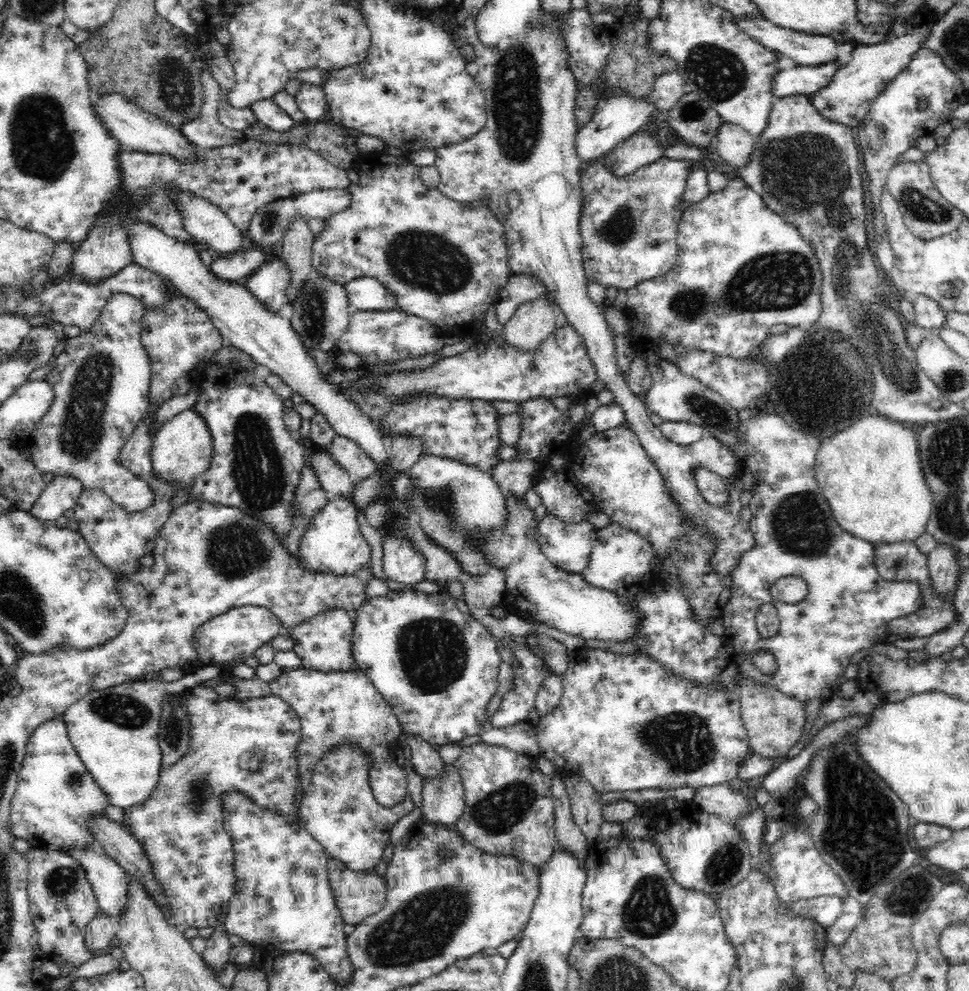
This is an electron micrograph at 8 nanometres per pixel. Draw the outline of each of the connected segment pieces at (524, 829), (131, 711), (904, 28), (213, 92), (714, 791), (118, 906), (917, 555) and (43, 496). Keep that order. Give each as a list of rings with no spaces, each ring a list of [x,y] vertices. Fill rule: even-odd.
[[[477,743],[464,747],[460,758],[453,764],[460,772],[464,787],[465,807],[455,822],[455,829],[464,839],[484,849],[484,852],[512,855],[528,863],[534,863],[536,867],[548,862],[557,844],[555,804],[551,793],[551,778],[538,768],[536,758],[513,752],[510,748]]]
[[[232,662],[224,666],[194,666],[183,678],[172,683],[135,681],[92,690],[63,712],[73,748],[106,793],[110,804],[124,809],[144,804],[158,784],[163,763],[158,740],[163,696],[176,691],[185,694],[196,684],[217,678],[235,665]]]
[[[922,4],[922,7],[916,9],[907,19],[898,16],[893,20],[891,28],[884,35],[884,40],[876,44],[854,45],[852,58],[845,66],[840,66],[836,70],[828,86],[818,90],[816,94],[808,95],[812,104],[816,106],[816,111],[820,111],[824,117],[832,121],[856,128],[866,116],[872,101],[899,72],[906,68],[915,52],[923,47],[937,18],[938,15]]]
[[[203,59],[202,63],[204,63],[204,67],[202,74],[200,74],[202,75],[200,81],[204,85],[203,106],[198,118],[180,126],[183,136],[200,150],[246,143],[248,138],[242,131],[232,131],[220,123],[217,104],[219,103],[219,94],[222,92],[221,85],[216,82]]]
[[[728,783],[706,785],[696,788],[691,802],[702,807],[702,811],[728,816],[728,820],[750,814],[755,797],[744,795],[740,789],[733,790]]]
[[[71,847],[68,855],[74,857],[87,872],[99,910],[116,921],[129,899],[126,871],[103,852]]]
[[[890,541],[875,545],[874,565],[884,580],[918,581],[924,596],[930,594],[928,559],[915,541]]]
[[[74,475],[55,476],[44,487],[30,511],[36,519],[56,520],[66,510],[74,508],[76,499],[82,492],[82,481]]]

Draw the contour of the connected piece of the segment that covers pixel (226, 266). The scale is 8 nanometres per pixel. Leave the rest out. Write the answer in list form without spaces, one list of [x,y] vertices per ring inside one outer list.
[[[248,243],[240,251],[225,257],[215,257],[210,264],[212,273],[223,280],[237,281],[252,275],[266,260],[266,251],[262,247]]]

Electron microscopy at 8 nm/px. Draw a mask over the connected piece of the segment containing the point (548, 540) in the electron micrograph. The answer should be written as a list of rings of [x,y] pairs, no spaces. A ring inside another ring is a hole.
[[[544,516],[537,524],[541,551],[560,570],[580,574],[590,560],[592,546],[598,538],[598,529],[589,521],[567,524]]]

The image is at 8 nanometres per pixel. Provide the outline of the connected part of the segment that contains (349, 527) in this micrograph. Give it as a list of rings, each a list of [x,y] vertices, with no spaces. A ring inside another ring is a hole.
[[[336,497],[325,500],[322,508],[312,516],[305,528],[299,546],[300,565],[310,571],[330,571],[334,575],[359,571],[364,564],[371,564],[370,546],[360,533],[357,509],[350,498]]]

